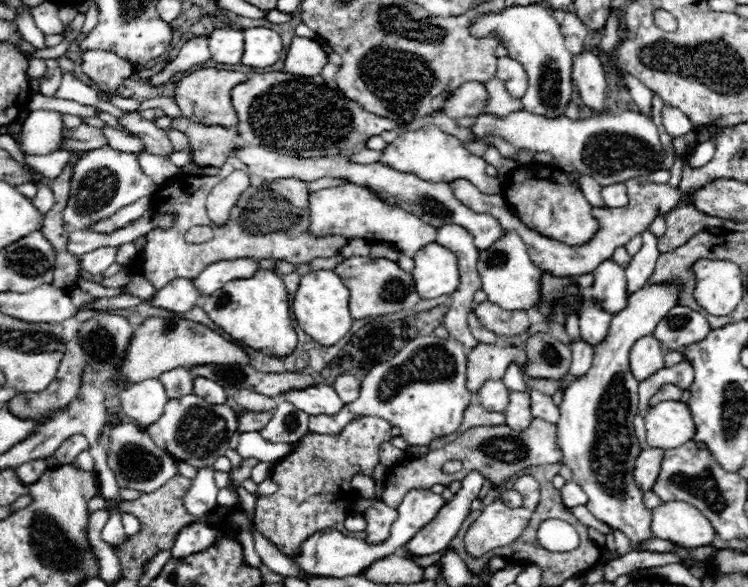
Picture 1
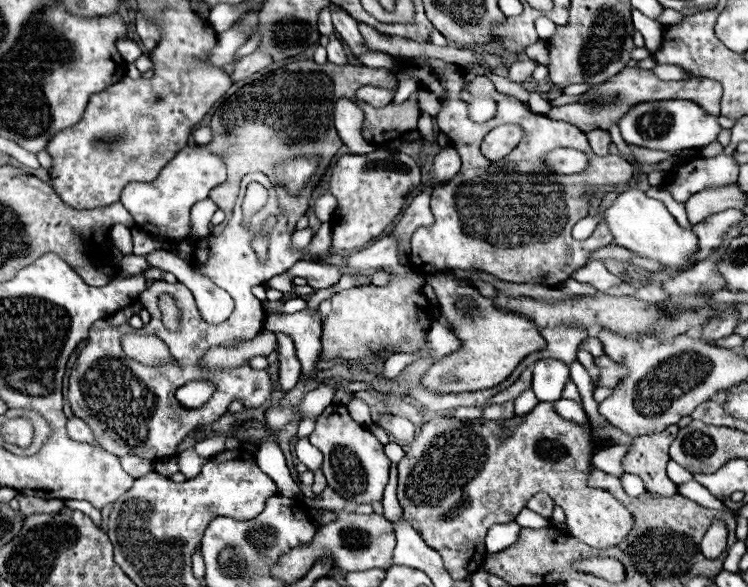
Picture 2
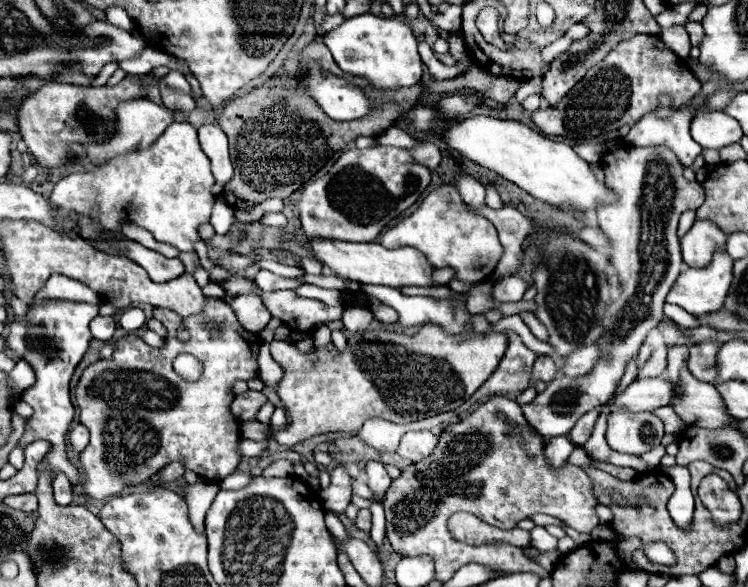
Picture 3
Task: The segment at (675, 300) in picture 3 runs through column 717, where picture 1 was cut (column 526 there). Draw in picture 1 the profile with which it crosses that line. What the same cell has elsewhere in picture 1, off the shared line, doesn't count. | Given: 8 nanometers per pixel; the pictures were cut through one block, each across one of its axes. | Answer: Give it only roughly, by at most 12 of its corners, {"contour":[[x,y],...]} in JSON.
{"contour":[[516,232],[478,258],[488,300],[530,310],[542,272]]}

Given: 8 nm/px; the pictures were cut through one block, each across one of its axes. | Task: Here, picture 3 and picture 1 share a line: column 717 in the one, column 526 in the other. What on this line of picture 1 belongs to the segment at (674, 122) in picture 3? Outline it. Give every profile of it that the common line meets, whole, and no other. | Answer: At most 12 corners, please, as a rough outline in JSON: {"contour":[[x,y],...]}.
{"contour":[[498,58],[496,76],[516,100],[526,94],[528,80],[520,62]]}

